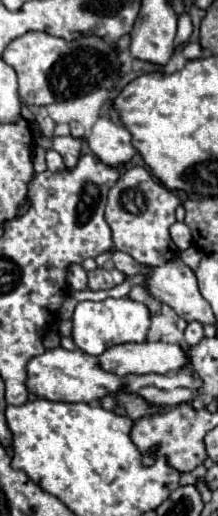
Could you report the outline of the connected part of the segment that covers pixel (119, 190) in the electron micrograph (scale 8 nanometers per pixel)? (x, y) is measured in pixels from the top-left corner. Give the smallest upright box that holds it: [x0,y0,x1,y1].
[105,168,181,268]

